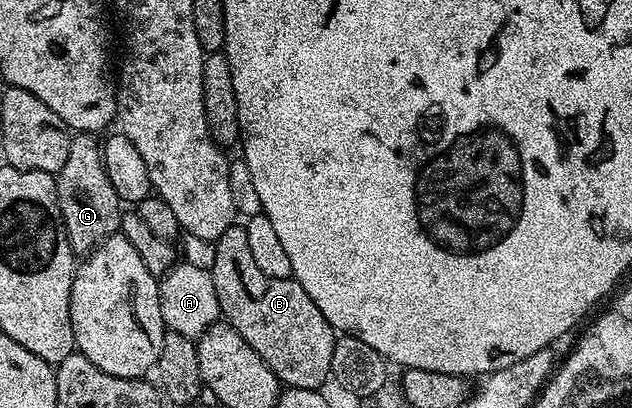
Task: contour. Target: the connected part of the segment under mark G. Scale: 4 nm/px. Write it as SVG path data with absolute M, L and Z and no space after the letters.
M87 132L76 133L71 140L69 160L65 160L65 164L55 175L57 200L65 232L69 236L71 250L77 256L90 254L121 226L121 200L105 172L100 139L95 138L98 137Z

